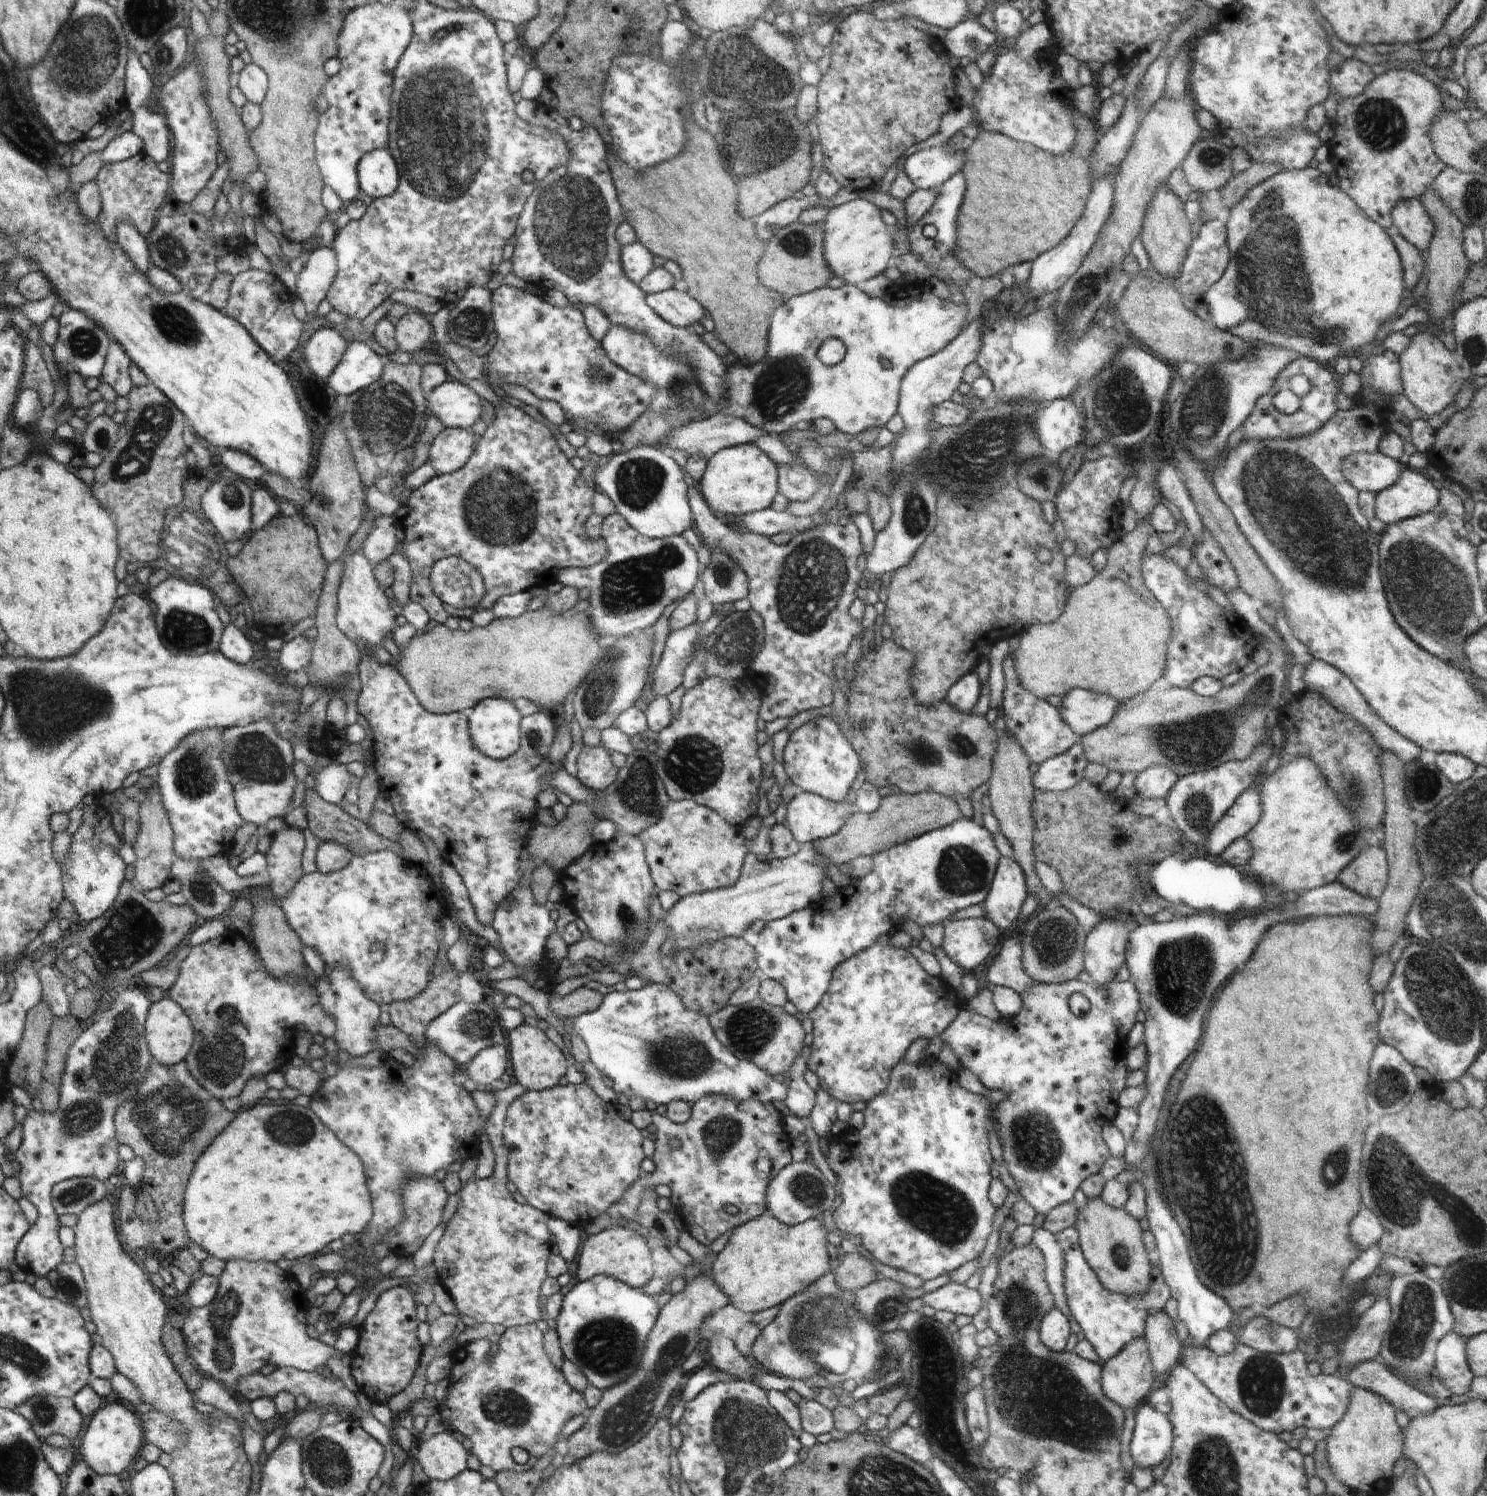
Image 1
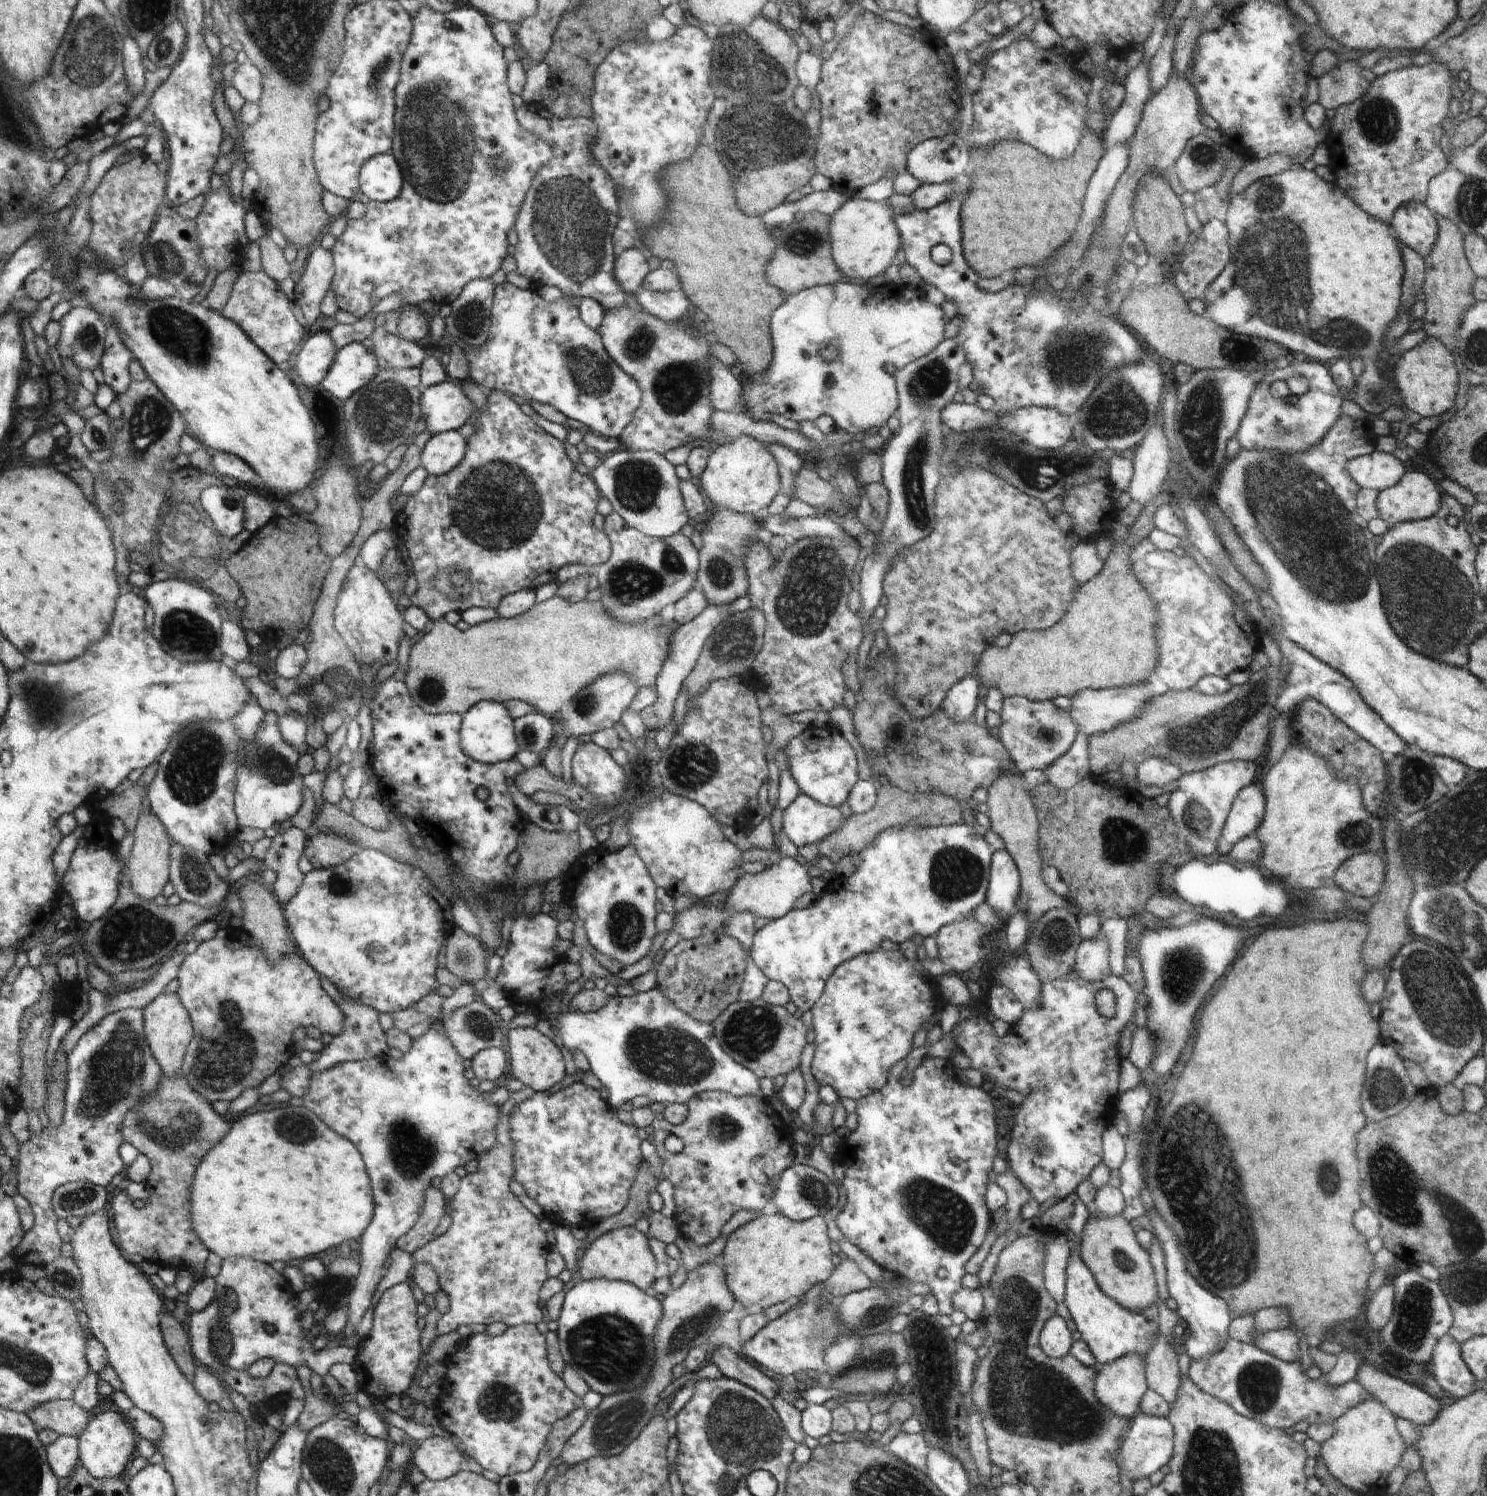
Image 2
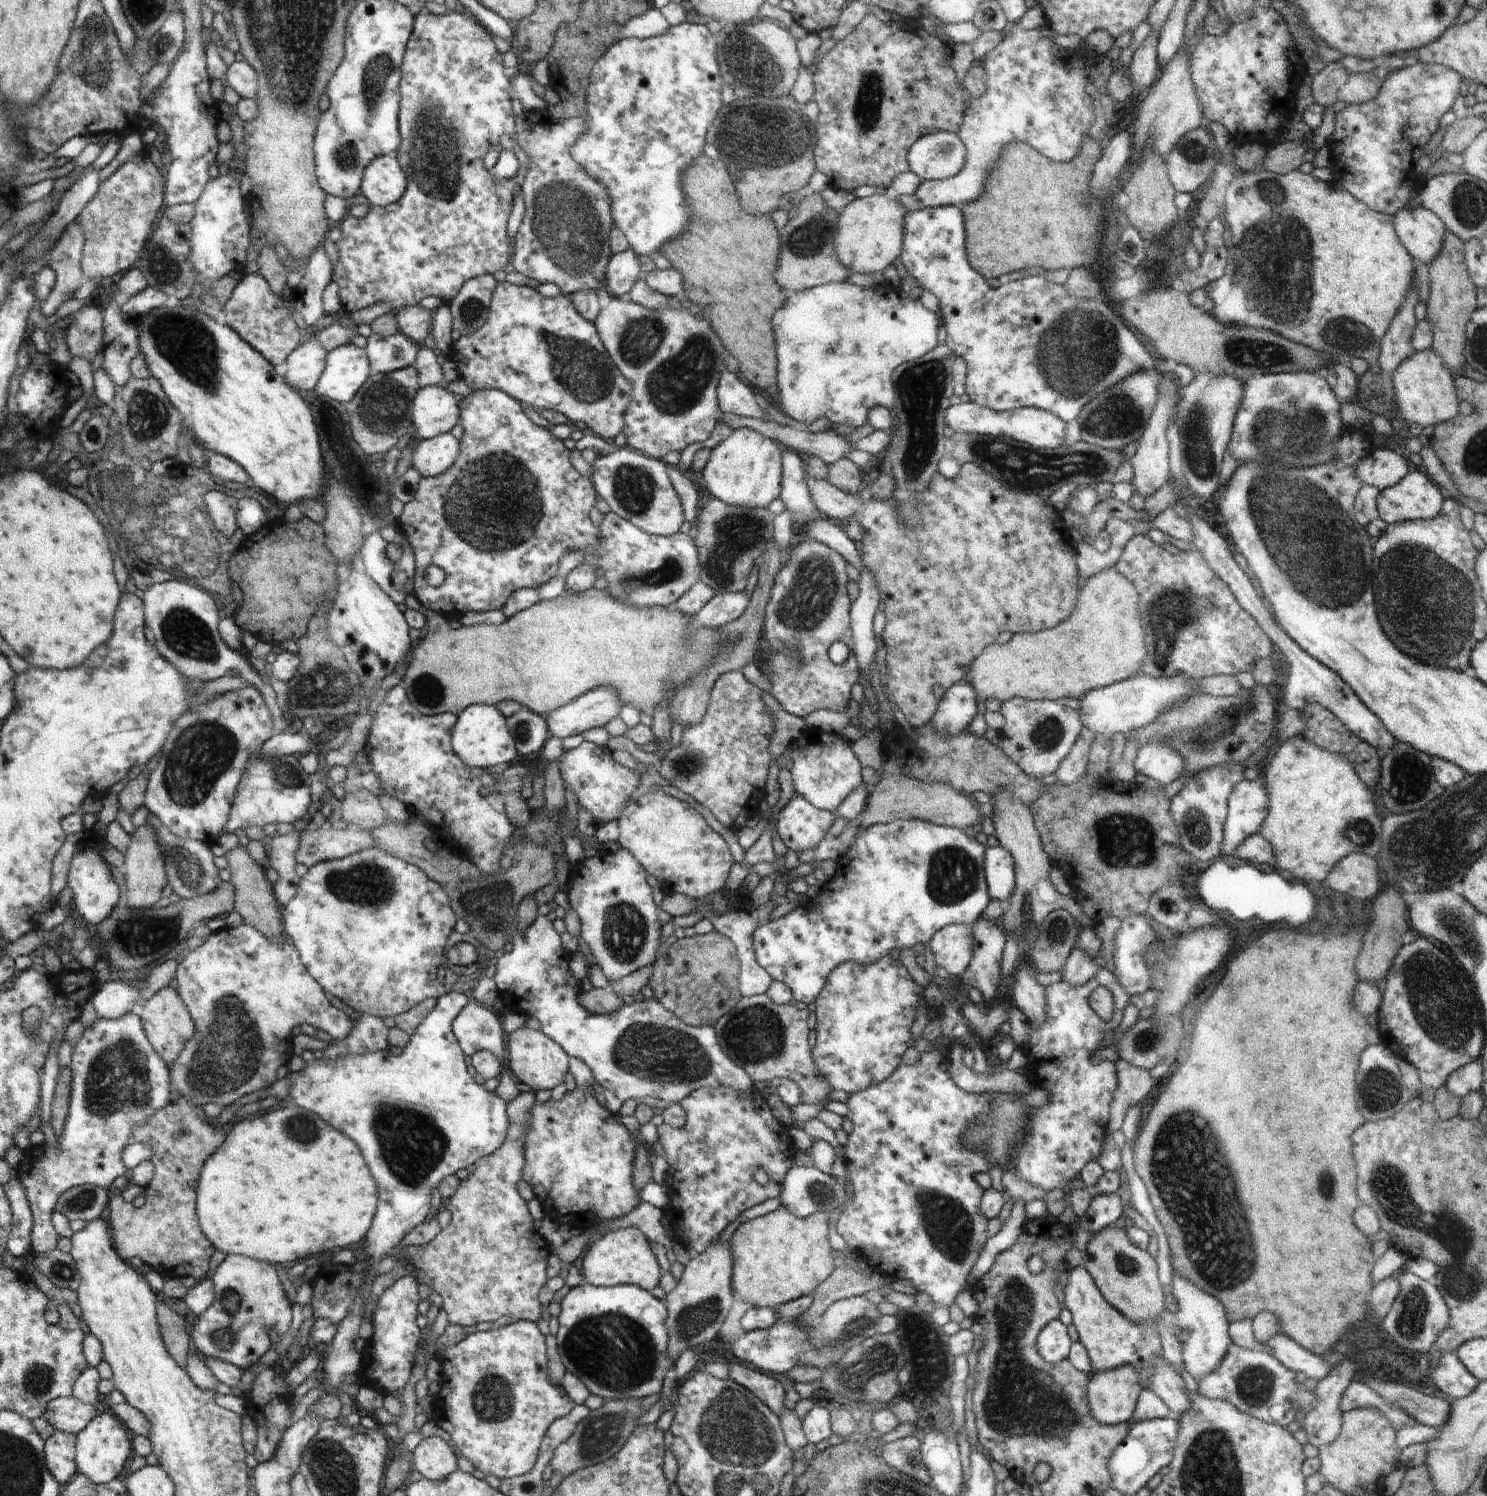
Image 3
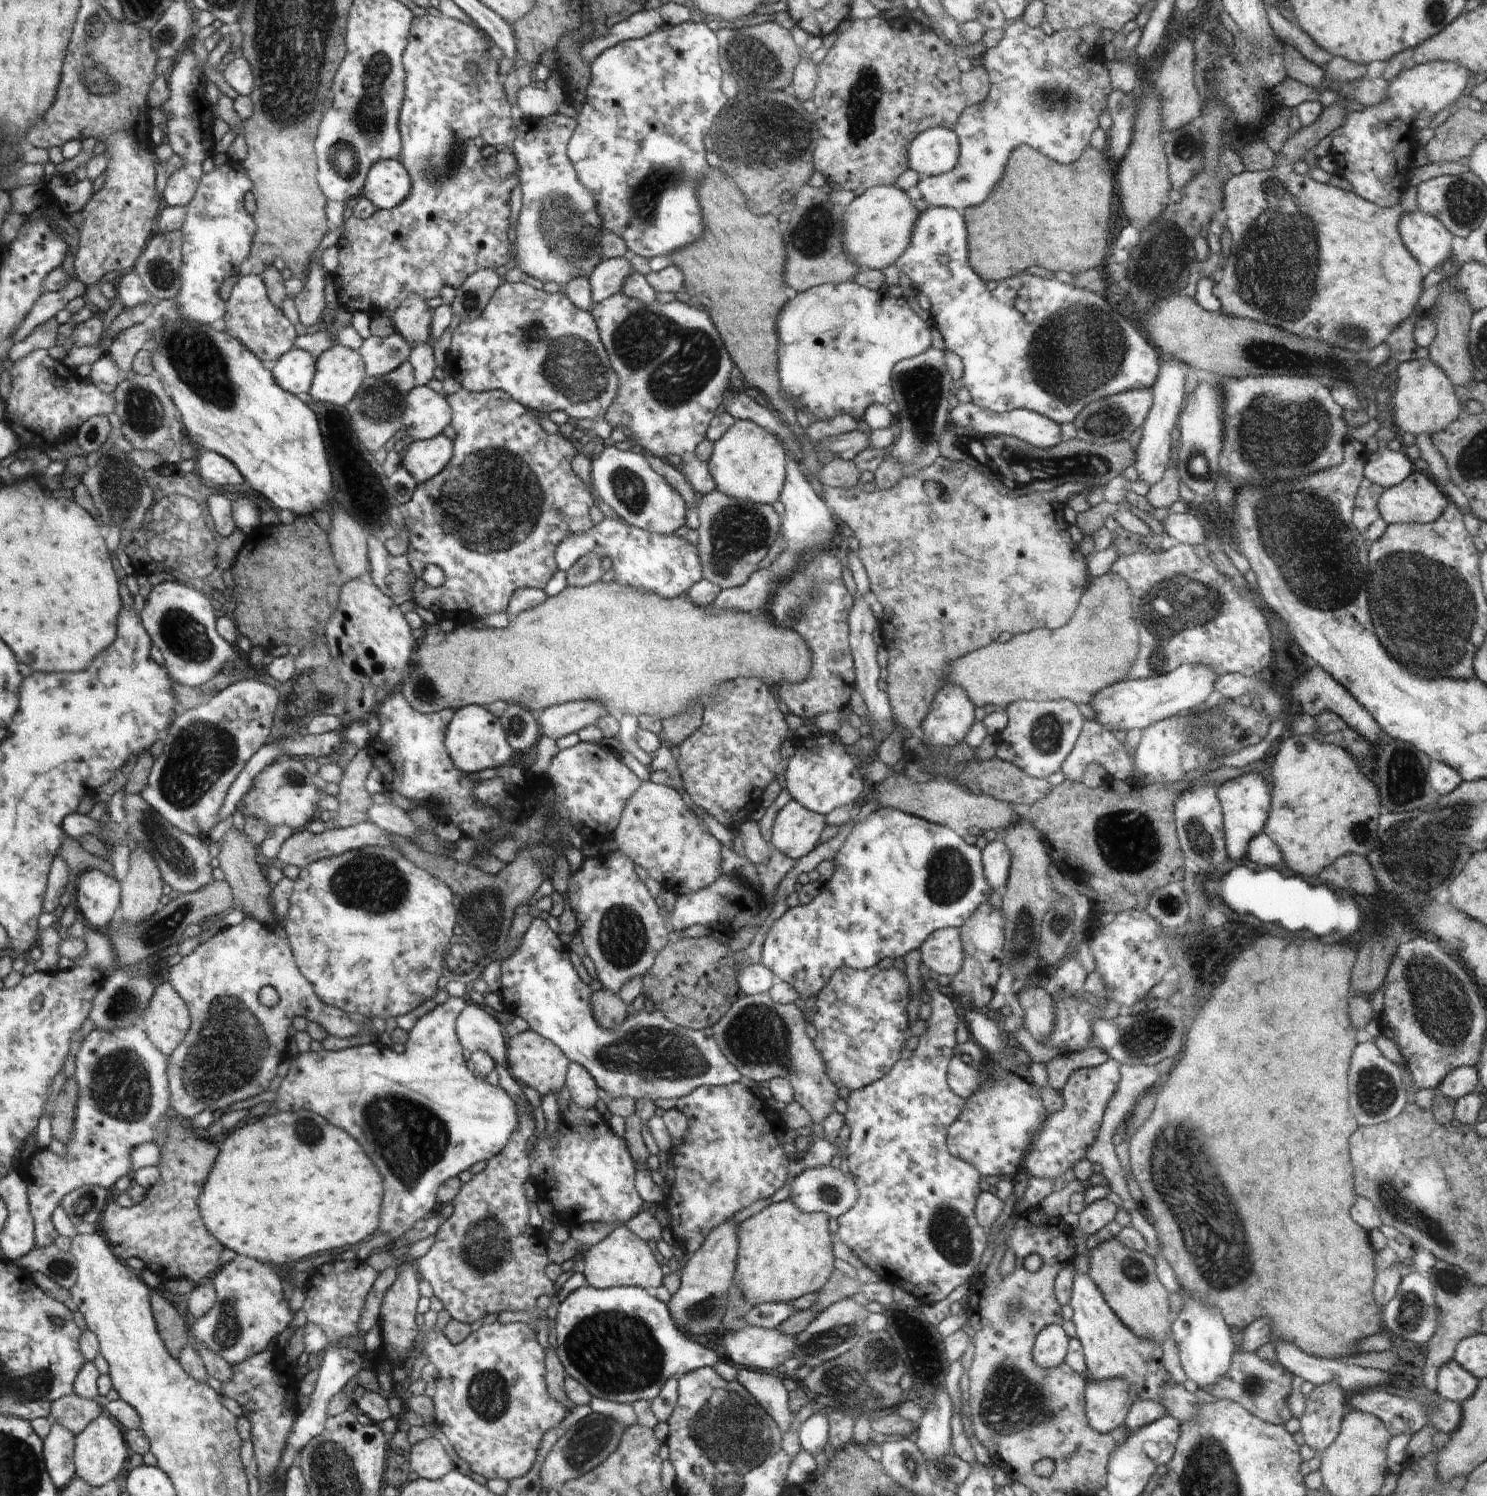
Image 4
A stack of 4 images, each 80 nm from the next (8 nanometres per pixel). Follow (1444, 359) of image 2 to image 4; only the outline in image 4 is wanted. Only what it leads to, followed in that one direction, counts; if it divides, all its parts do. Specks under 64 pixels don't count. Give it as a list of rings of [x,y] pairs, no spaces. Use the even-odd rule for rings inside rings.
[[[1430,358],[1413,361],[1401,362],[1397,368],[1399,379],[1393,382],[1392,394],[1392,413],[1393,421],[1396,424],[1396,430],[1401,434],[1410,432],[1410,434],[1430,434],[1440,432],[1446,428],[1460,414],[1461,402],[1455,393],[1455,386],[1450,382],[1450,379],[1445,375],[1445,372],[1434,364]]]

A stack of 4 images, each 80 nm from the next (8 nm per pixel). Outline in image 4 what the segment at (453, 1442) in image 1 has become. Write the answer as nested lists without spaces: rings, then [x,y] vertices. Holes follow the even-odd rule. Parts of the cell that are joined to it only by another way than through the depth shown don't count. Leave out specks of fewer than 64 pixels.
[[[435,1437],[426,1438],[410,1448],[410,1470],[419,1477],[438,1480],[449,1474],[450,1468],[452,1460]]]

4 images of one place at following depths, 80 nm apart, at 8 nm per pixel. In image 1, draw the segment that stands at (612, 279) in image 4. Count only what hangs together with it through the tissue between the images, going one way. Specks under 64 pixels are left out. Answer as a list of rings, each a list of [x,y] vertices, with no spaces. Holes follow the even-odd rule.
[[[638,240],[621,247],[621,263],[625,275],[639,283],[654,268],[654,255]]]

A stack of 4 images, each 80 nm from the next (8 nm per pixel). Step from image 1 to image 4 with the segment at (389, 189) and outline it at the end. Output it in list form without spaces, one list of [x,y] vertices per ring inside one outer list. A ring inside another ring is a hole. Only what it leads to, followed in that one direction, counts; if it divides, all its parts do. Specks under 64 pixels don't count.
[[[384,160],[374,165],[369,171],[365,183],[365,198],[376,206],[376,209],[392,209],[401,205],[410,196],[413,189],[413,180],[406,171],[404,164],[399,160]]]

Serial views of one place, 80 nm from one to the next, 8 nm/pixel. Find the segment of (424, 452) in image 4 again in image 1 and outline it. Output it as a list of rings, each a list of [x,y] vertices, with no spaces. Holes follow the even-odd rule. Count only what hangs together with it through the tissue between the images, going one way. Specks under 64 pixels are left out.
[[[446,427],[433,438],[427,462],[440,475],[454,473],[469,461],[477,441],[467,429]]]

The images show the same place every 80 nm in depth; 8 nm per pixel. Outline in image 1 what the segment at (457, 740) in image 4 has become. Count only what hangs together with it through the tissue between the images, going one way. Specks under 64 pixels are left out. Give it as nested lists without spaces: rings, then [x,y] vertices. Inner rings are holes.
[[[487,698],[474,708],[464,710],[469,717],[469,732],[478,749],[495,759],[505,759],[520,752],[521,722],[524,717],[510,699]]]

